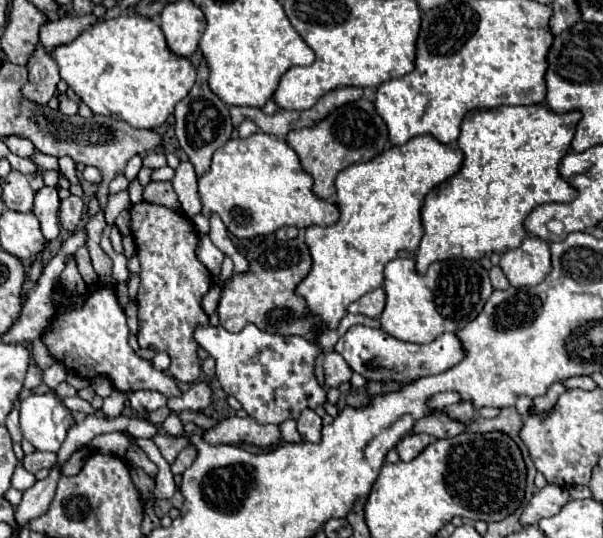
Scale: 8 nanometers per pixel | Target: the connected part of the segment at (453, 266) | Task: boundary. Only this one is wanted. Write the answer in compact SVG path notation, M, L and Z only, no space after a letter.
M396 258L384 268L386 308L380 326L386 334L416 344L428 344L444 332L458 332L472 322L492 294L488 272L476 260L434 262L424 276L416 274L414 258Z

